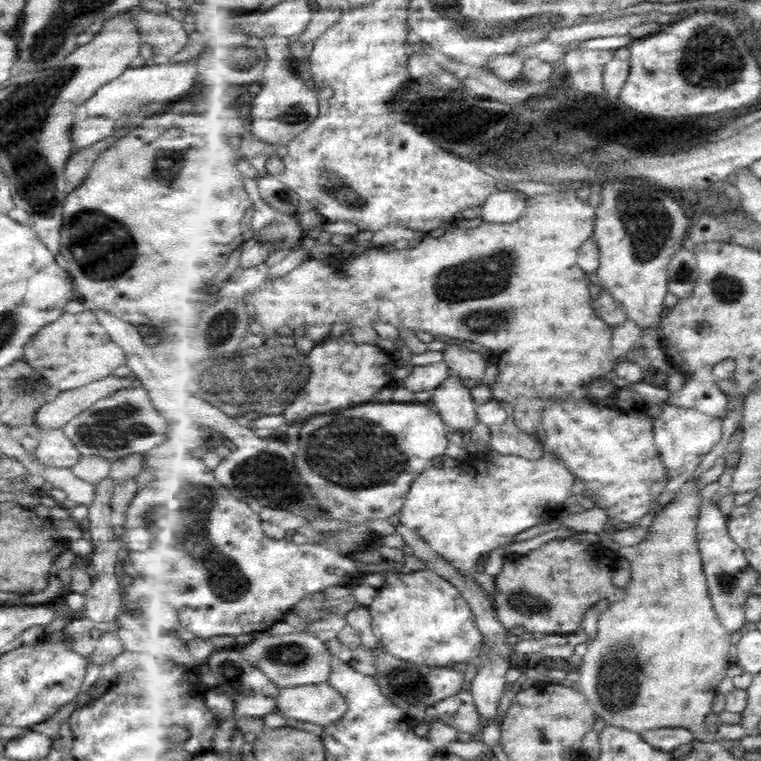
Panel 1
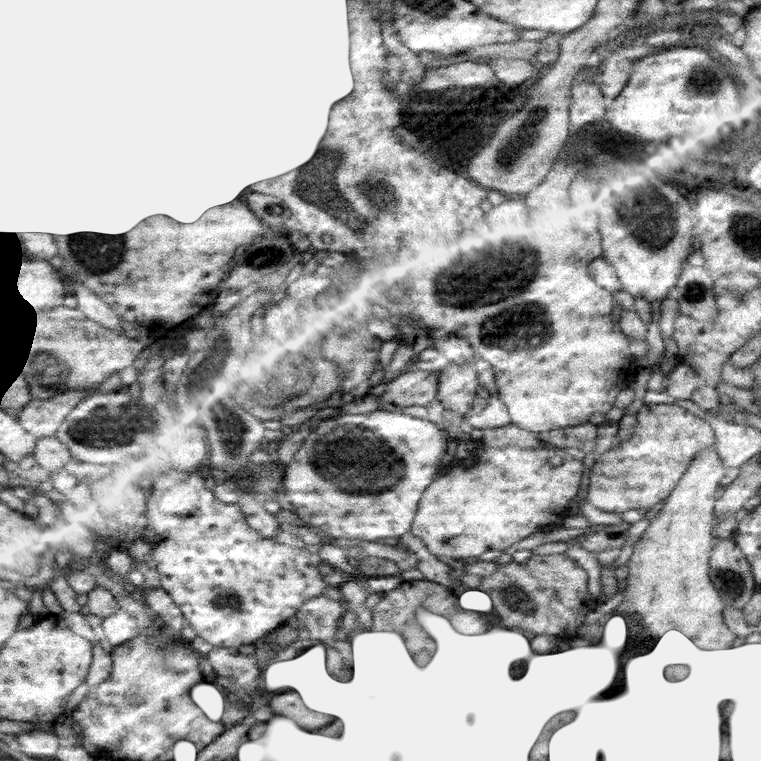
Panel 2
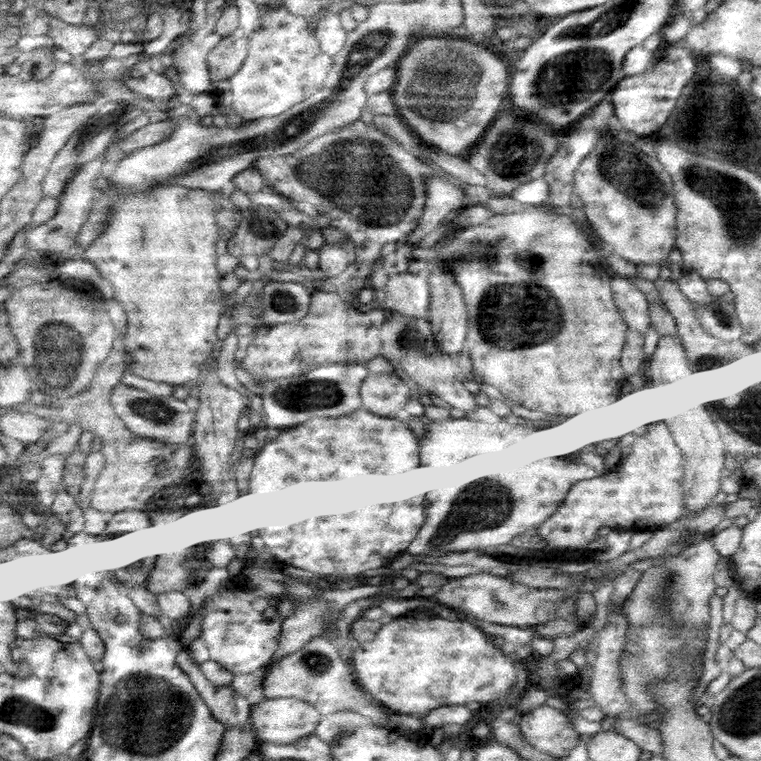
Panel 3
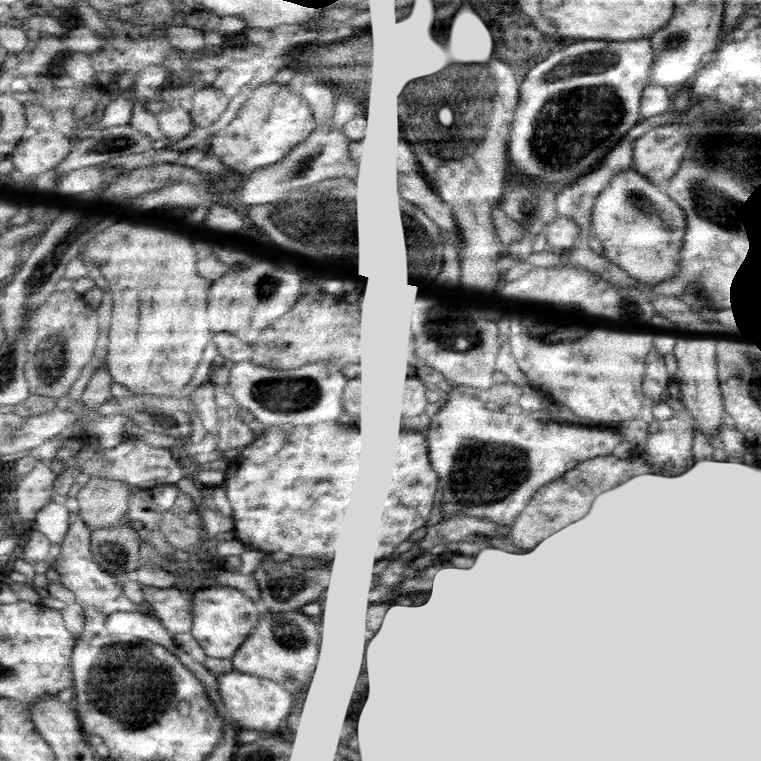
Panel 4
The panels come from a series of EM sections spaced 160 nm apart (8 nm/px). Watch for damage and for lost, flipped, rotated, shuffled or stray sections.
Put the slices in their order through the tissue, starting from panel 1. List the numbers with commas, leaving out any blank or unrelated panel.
1, 2, 3, 4

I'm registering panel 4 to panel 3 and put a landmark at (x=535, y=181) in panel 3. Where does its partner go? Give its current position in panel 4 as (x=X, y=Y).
(x=557, y=222)

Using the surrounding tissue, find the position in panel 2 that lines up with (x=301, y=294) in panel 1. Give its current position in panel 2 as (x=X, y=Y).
(x=295, y=308)

